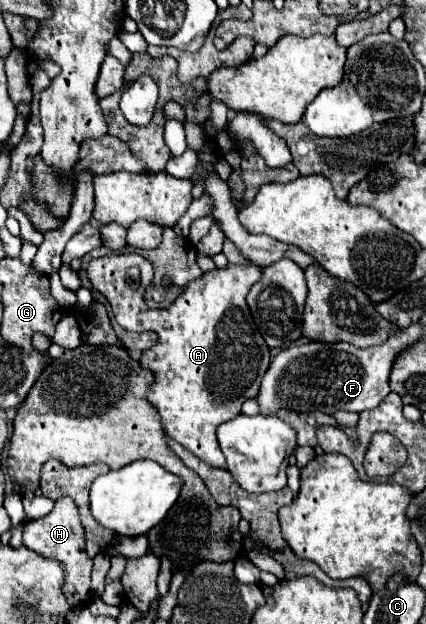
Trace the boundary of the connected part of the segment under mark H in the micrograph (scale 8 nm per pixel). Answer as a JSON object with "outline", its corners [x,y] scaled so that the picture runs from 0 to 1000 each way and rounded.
{"outline":[[[138,796],[129,803],[129,813],[115,825],[96,832],[68,832],[54,838],[54,873],[73,883],[92,883],[92,889],[115,896],[138,896],[153,909],[153,957],[167,973],[195,973],[214,960],[214,909],[218,896],[200,886],[200,861],[195,861],[195,841],[185,835],[181,809],[167,803],[167,796]]]}

